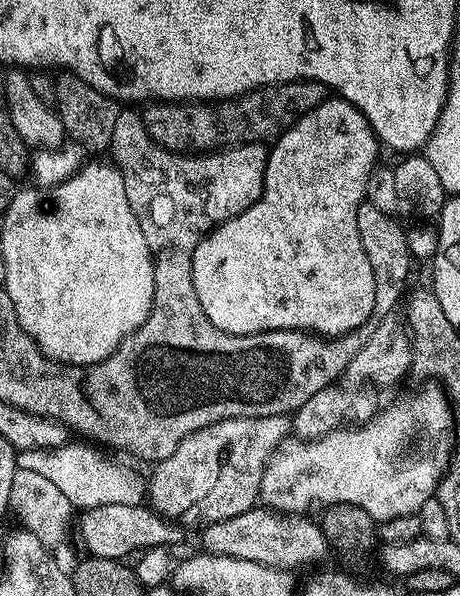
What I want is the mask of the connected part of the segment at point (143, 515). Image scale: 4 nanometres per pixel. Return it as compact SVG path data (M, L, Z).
M100 504L87 506L77 515L76 534L77 530L87 555L122 560L127 557L125 554L137 555L151 546L173 547L173 542L181 540L183 527L169 518L163 518L146 504Z

